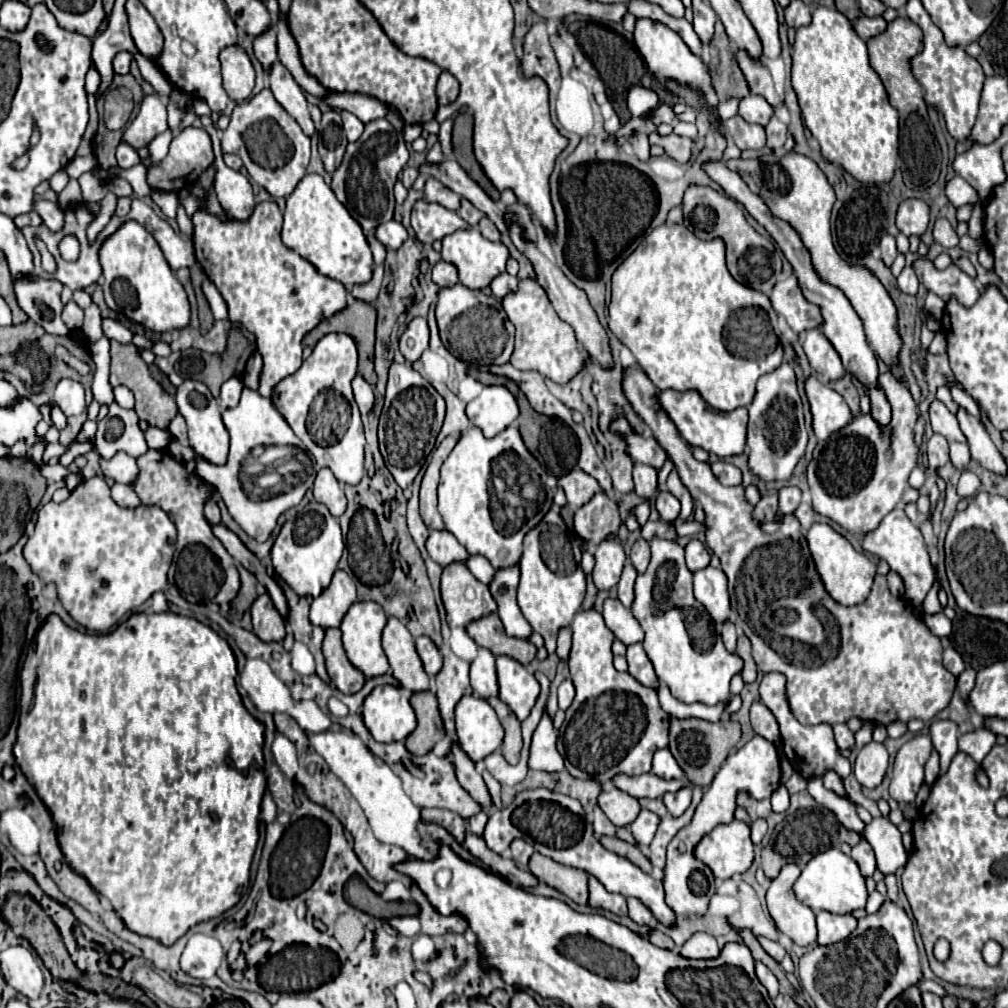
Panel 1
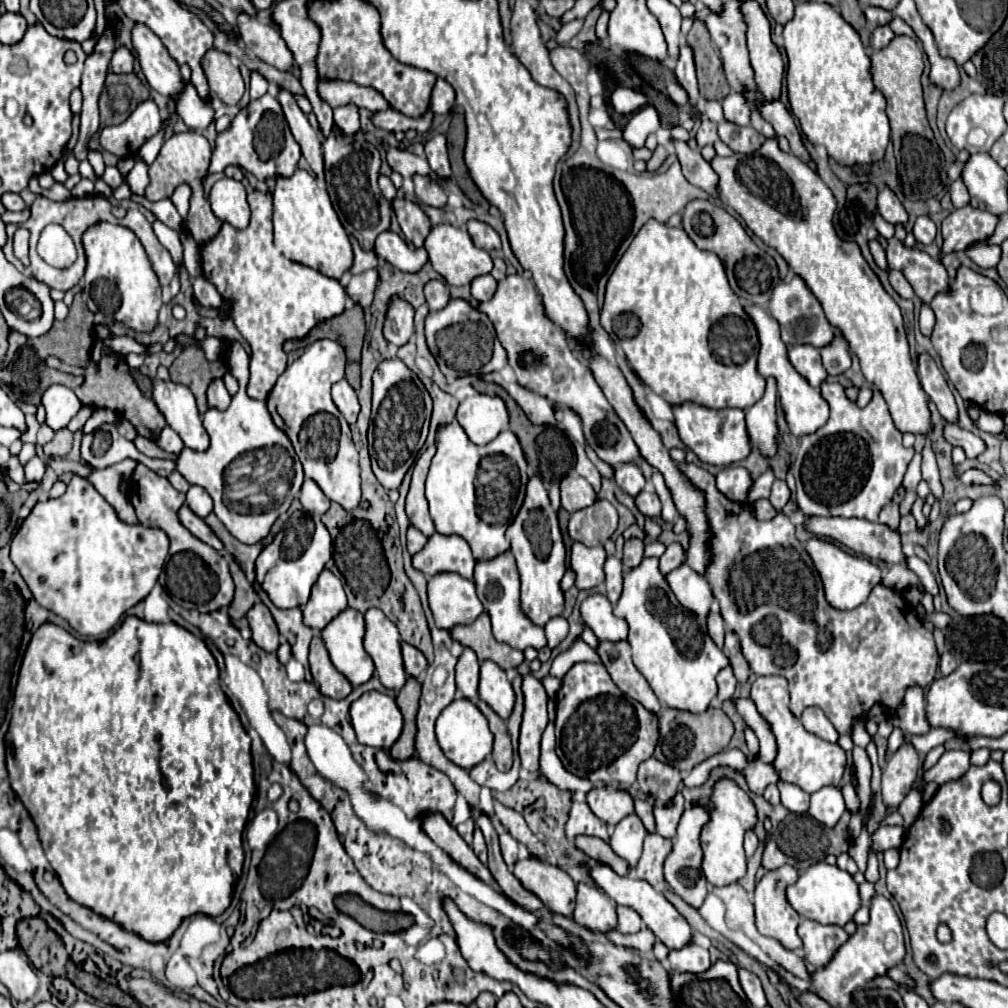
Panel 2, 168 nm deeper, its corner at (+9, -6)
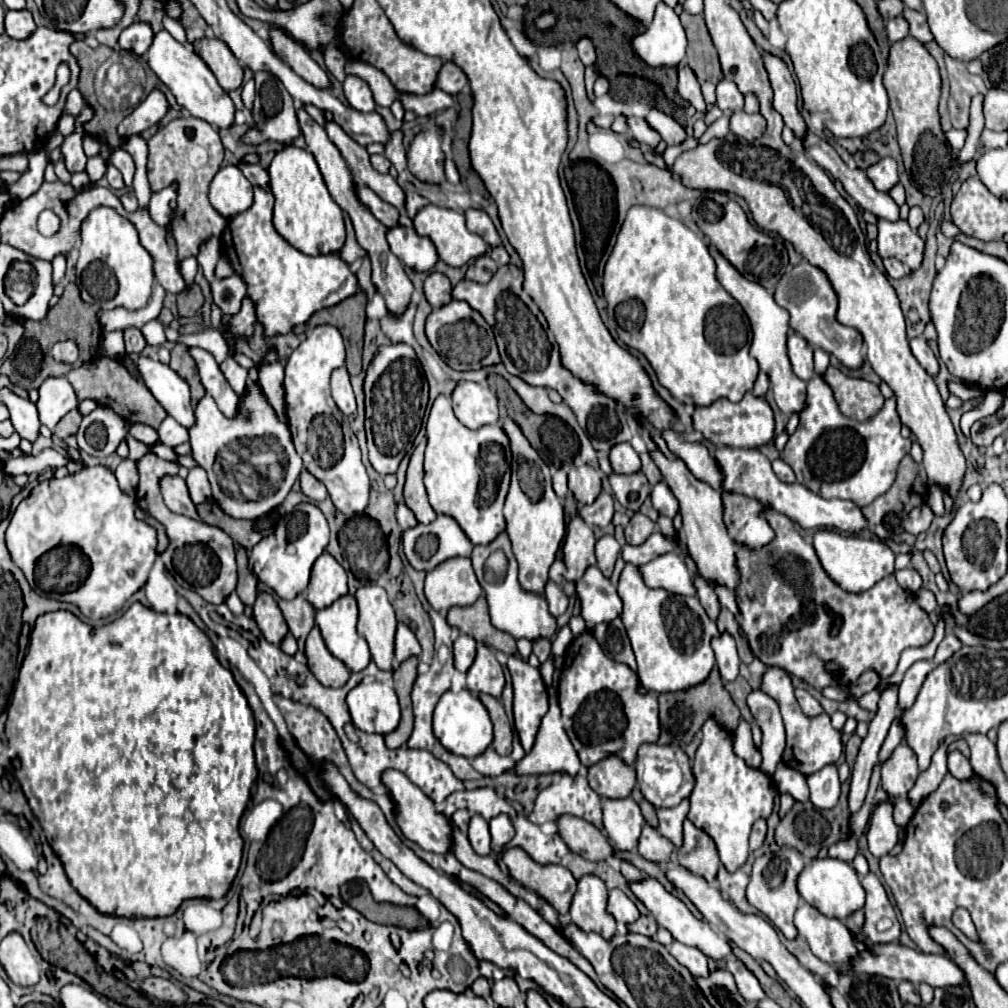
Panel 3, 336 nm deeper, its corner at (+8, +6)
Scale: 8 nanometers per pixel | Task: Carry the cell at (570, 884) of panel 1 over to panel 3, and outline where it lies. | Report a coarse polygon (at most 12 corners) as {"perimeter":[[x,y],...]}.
{"perimeter":[[521,848],[503,862],[527,890],[567,916],[577,880],[561,864],[537,864]]}

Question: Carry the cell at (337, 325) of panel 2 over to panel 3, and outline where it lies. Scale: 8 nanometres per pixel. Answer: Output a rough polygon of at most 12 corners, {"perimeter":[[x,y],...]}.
{"perimeter":[[363,290],[315,312],[307,328],[333,324],[345,336],[351,374],[361,372]]}

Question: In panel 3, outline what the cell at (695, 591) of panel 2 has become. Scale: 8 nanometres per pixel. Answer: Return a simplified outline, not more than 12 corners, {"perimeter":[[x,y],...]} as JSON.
{"perimeter":[[677,552],[639,570],[645,584],[683,596],[697,594]]}

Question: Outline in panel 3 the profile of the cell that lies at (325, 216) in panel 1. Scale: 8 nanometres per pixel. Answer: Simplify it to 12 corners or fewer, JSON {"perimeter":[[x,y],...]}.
{"perimeter":[[313,154],[269,166],[275,230],[303,254],[339,254],[341,208]]}

